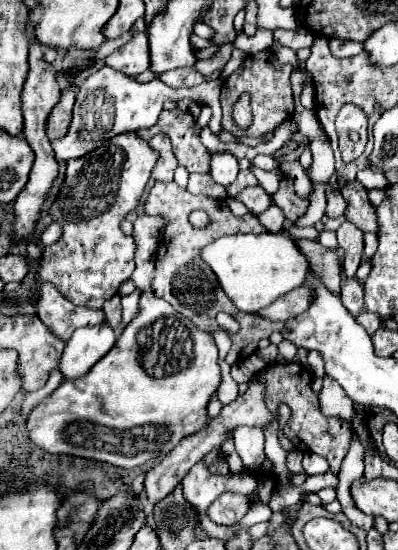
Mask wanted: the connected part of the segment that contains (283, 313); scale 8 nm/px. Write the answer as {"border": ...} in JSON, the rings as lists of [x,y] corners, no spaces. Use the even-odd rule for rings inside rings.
{"border":[[[298,287],[278,297],[272,305],[260,309],[258,315],[270,321],[288,321],[288,317],[296,317],[296,313],[304,313],[310,301],[312,301],[312,291],[308,287]]]}

